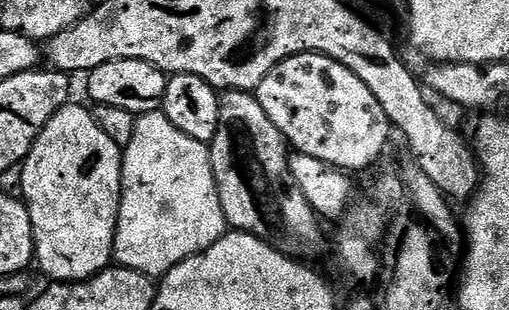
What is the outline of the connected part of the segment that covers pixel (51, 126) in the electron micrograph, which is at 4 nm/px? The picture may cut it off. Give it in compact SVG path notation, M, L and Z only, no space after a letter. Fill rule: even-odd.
M75 104L66 105L42 128L19 171L19 193L32 221L32 235L36 245L34 262L37 267L40 265L46 277L52 278L48 280L56 284L81 282L109 269L114 258L112 249L120 211L123 171L122 147L114 144L114 140L110 140L110 136L98 128L95 113L91 109Z

